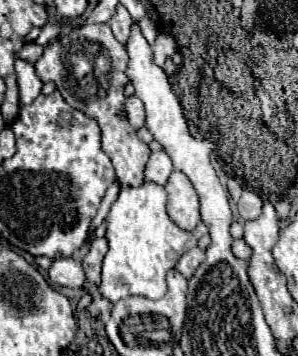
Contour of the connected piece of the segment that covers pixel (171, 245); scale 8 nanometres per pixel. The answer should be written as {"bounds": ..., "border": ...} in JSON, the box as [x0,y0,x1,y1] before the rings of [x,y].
{"bounds":[99,181,207,303],"border":[[[145,181],[141,187],[121,189],[117,201],[113,203],[113,207],[107,215],[107,233],[105,233],[105,237],[109,239],[109,251],[103,259],[103,275],[101,275],[101,283],[99,283],[101,295],[105,299],[109,299],[111,303],[117,303],[131,295],[141,295],[147,299],[161,299],[167,291],[167,283],[165,283],[167,271],[173,269],[177,265],[177,261],[181,259],[181,255],[187,253],[191,247],[195,247],[198,240],[207,233],[207,227],[203,223],[199,223],[193,231],[179,229],[169,219],[165,205],[167,205],[165,189],[161,185],[153,185],[149,181]]]}

